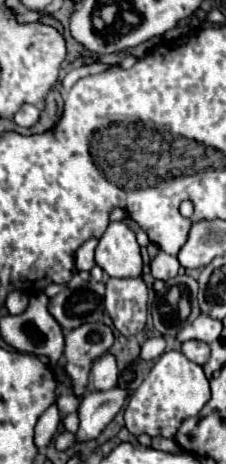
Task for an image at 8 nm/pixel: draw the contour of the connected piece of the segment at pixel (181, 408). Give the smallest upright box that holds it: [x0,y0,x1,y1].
[124,351,210,439]

